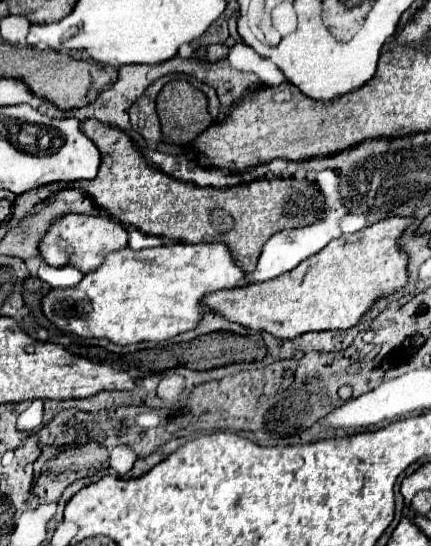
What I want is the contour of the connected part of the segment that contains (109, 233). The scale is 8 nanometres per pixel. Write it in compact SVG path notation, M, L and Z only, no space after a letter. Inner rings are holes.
M65 213L63 217L57 217L51 223L49 231L43 235L39 243L39 253L43 261L51 267L65 267L69 261L69 265L77 267L83 273L89 273L91 269L95 269L95 265L99 265L99 261L103 261L103 257L107 257L107 253L125 247L127 247L127 229L121 223L105 215Z

